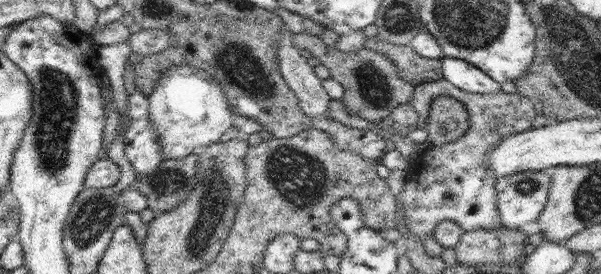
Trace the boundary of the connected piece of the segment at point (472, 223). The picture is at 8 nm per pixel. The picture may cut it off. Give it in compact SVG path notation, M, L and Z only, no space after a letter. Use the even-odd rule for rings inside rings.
M441 78L414 86L410 103L417 110L420 122L425 122L429 116L433 99L443 95L454 97L465 105L470 129L455 142L432 144L421 157L421 167L415 167L423 171L409 171L407 175L401 196L404 213L398 218L405 218L407 233L410 229L422 243L425 243L427 236L434 236L434 229L445 220L453 220L464 231L478 228L499 230L503 227L497 209L496 177L489 166L489 151L510 136L533 129L537 115L533 108L534 101L518 92L505 93L499 90L495 94L471 93Z

